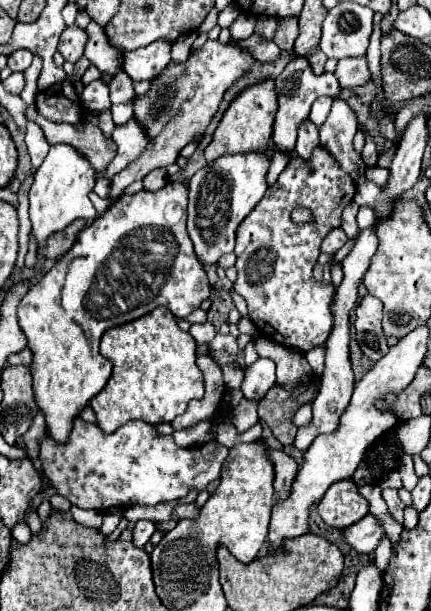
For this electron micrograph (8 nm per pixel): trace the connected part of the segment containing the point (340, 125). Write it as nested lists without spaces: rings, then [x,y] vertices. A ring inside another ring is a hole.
[[[334,99],[328,119],[320,125],[320,145],[328,149],[344,171],[348,171],[354,181],[364,179],[364,163],[352,147],[352,137],[358,131],[358,119],[352,107],[344,99]]]

